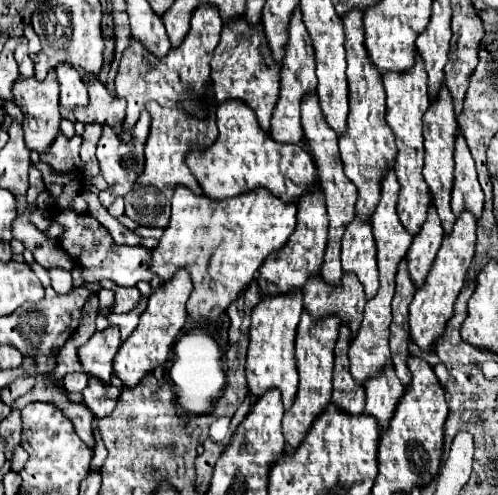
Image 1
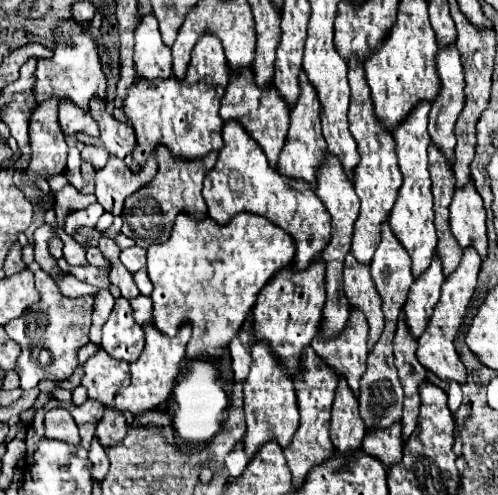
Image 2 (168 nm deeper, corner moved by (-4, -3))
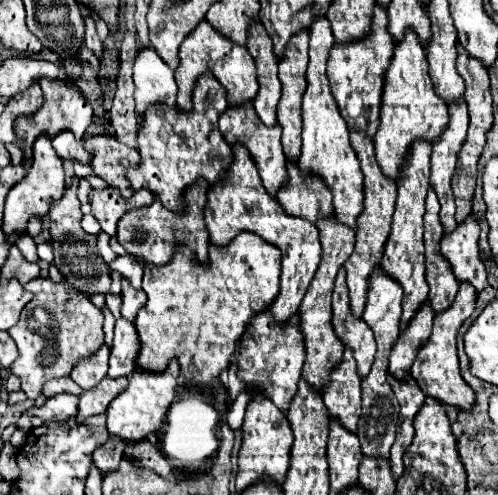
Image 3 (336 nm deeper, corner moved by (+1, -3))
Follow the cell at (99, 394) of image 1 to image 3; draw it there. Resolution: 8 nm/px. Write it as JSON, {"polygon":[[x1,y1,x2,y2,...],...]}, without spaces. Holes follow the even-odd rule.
{"polygon":[[109,436,107,444,101,444,99,448,95,448,93,452,93,462,95,466,107,474,111,470,117,470,121,458,123,458,123,450,125,450,125,444,123,440,115,440,115,436]]}

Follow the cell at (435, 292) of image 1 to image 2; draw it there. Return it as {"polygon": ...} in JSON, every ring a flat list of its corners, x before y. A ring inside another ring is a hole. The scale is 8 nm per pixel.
{"polygon":[[474,248,464,250,460,266,444,282,440,302,434,308,434,314,432,314,432,320,430,320,426,332,418,338,418,350,416,350,418,362,426,370,434,372,440,380,454,380,458,384,466,382,466,368,460,362,460,356,458,356,458,352,454,348,454,336,458,334,462,318,466,316,468,304,470,304,470,300,472,300,472,296,476,292,476,278,478,278,478,272,480,272,480,264,482,264,482,260,480,260,480,256,476,256]]}

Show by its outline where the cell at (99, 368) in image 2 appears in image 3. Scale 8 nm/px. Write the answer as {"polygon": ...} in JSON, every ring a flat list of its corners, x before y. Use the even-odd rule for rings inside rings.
{"polygon":[[105,376,95,388,83,390,79,396,79,412,77,420,85,422,93,414,101,414,107,410,109,402,127,388,127,378,109,378]]}

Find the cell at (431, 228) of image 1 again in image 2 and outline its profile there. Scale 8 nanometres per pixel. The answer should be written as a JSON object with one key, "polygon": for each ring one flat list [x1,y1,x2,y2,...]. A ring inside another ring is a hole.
{"polygon":[[434,254,430,268,424,272,424,276,420,276,420,280,412,284,412,292,408,294,408,302,404,306,404,322,414,338,420,338,422,332,426,330,434,306,440,300,442,282,444,282,442,264,440,258]]}

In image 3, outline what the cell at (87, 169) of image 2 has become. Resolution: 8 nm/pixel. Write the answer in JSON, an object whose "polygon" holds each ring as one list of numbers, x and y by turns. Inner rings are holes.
{"polygon":[[75,178,77,182,73,182,67,190,65,190,65,196,61,200,57,200,53,206,51,206,51,212,49,212,49,218,51,218,51,238,53,238,53,250,55,250,55,266,59,268,59,272,71,282,71,286,75,286,77,290,81,292,87,292,87,294,95,294,95,292,109,292,109,286,111,286,111,278,109,278,109,266,103,262,103,258,99,256,99,250,97,250,97,236,95,234,87,234,83,228,81,228,81,210,79,210,79,198,77,198,77,184,79,184,79,178]]}

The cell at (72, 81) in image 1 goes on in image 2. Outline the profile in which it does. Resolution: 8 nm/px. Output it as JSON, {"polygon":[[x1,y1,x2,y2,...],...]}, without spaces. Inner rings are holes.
{"polygon":[[60,102,60,114,58,114,58,122,62,128,64,136,74,136,74,134,88,134,98,138,98,124,90,118,90,112,80,112,80,108,76,108,74,104,68,102]]}

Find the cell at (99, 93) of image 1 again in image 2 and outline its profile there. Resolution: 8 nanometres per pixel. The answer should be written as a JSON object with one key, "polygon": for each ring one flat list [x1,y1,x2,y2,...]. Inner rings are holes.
{"polygon":[[92,102,96,104,96,108,90,108,92,118,96,118,98,128,100,128,100,138,92,138,92,136,78,136,78,140,82,144,92,144,92,146,104,146,108,150,110,156,116,156,120,160,124,160,126,156,132,154,134,150,134,132,130,124,122,124,116,122,108,112,104,102]]}

